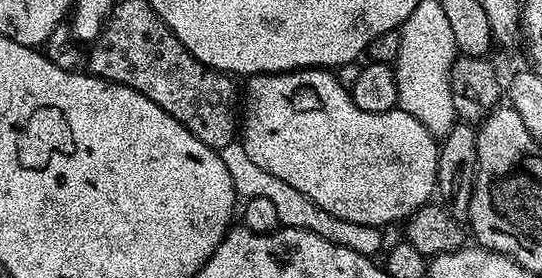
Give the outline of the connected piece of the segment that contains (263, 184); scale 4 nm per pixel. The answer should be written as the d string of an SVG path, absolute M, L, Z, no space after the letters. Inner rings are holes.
M235 140L226 145L220 151L220 157L226 165L226 170L230 172L231 181L239 197L249 199L253 197L268 197L276 207L278 218L283 227L310 229L312 233L318 234L335 244L345 245L347 249L354 250L355 253L363 256L377 257L378 252L384 244L385 233L376 227L364 226L361 223L350 223L344 219L335 218L326 210L304 194L295 190L294 186L287 185L282 178L277 178L274 174L266 174L260 166L255 165L246 154L246 150L241 141Z

